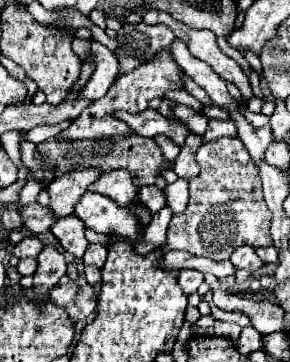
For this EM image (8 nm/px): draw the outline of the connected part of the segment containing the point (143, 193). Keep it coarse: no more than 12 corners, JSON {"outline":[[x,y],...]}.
{"outline":[[142,187],[138,199],[148,211],[158,213],[166,205],[164,189]]}

